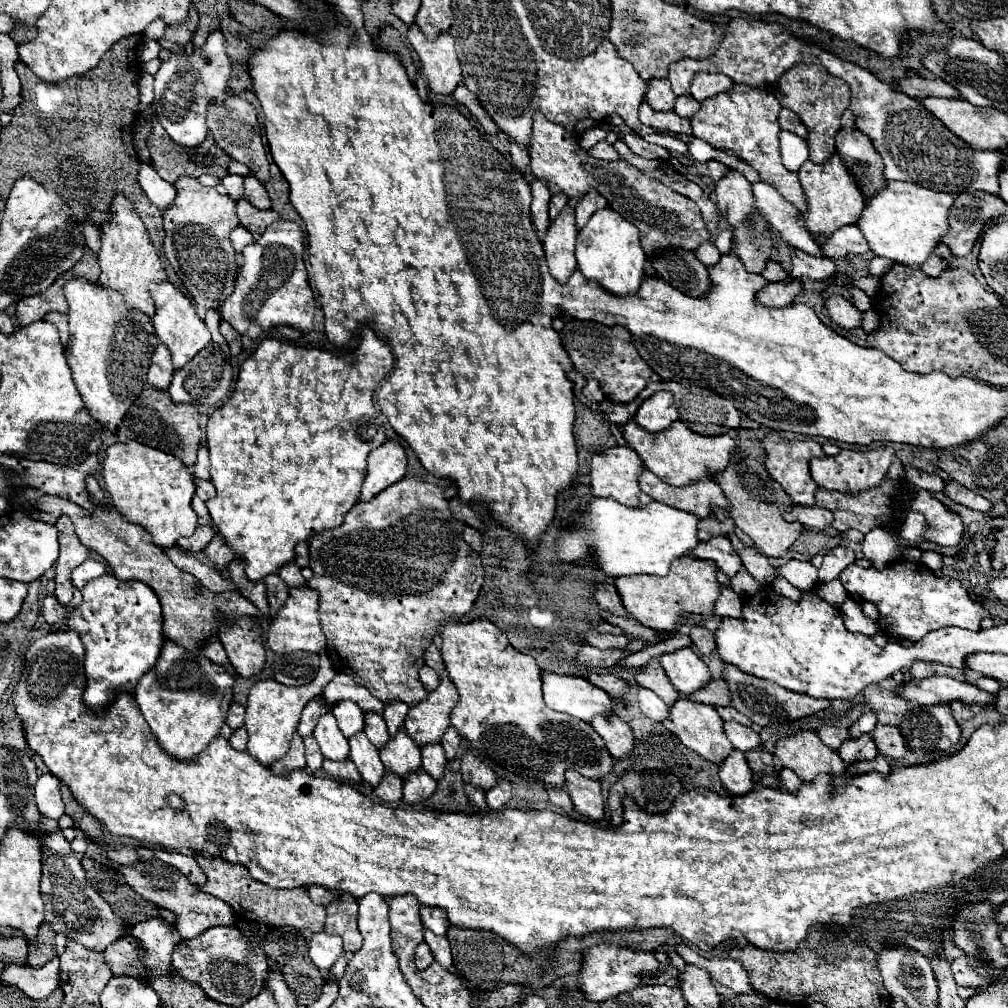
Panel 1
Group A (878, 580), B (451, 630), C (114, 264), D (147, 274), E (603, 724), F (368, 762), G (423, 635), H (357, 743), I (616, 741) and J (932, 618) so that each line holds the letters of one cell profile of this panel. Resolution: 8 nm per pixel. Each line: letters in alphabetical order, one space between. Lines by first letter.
A J
B
C D
E I
F H
G

